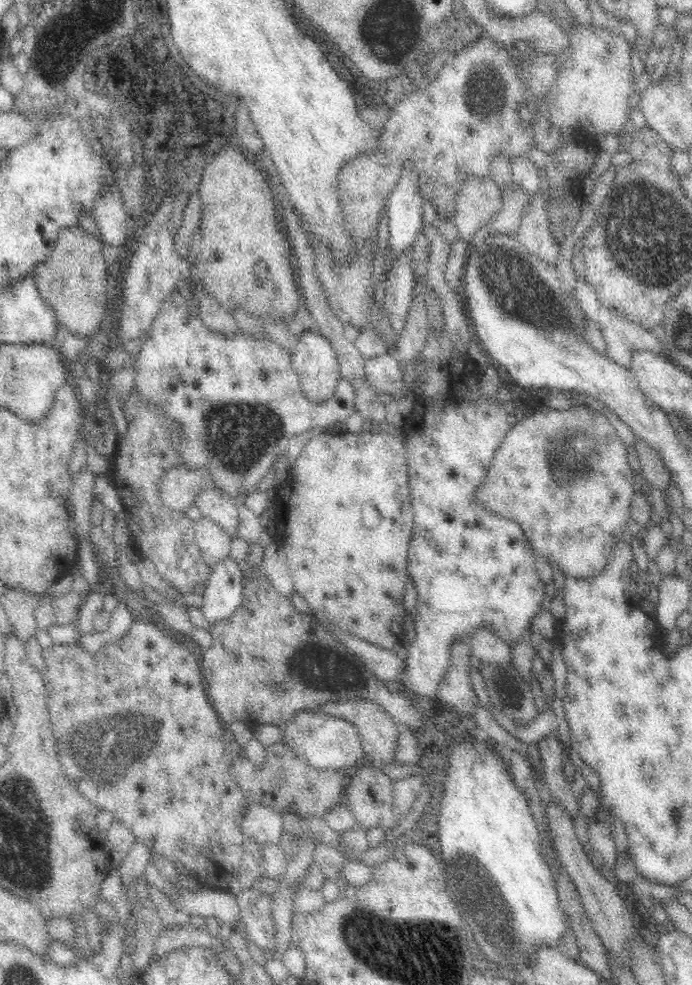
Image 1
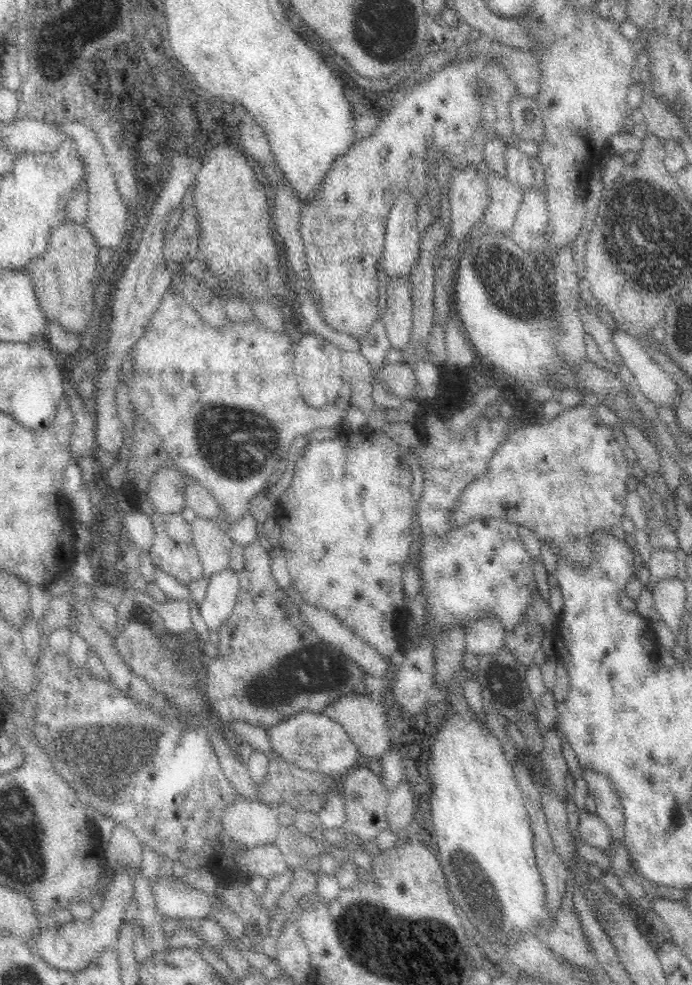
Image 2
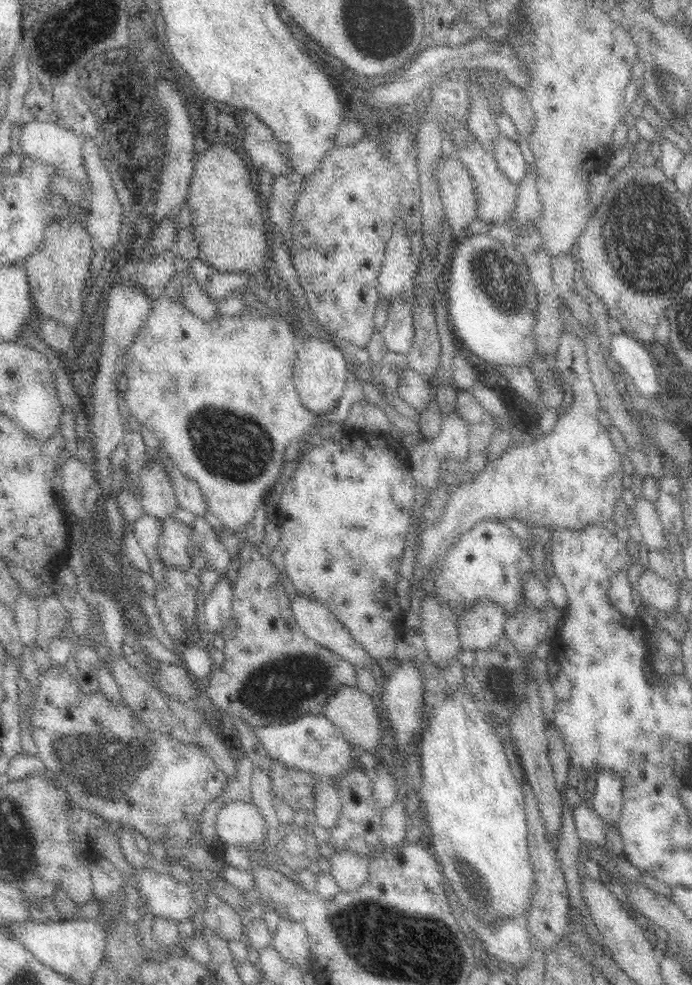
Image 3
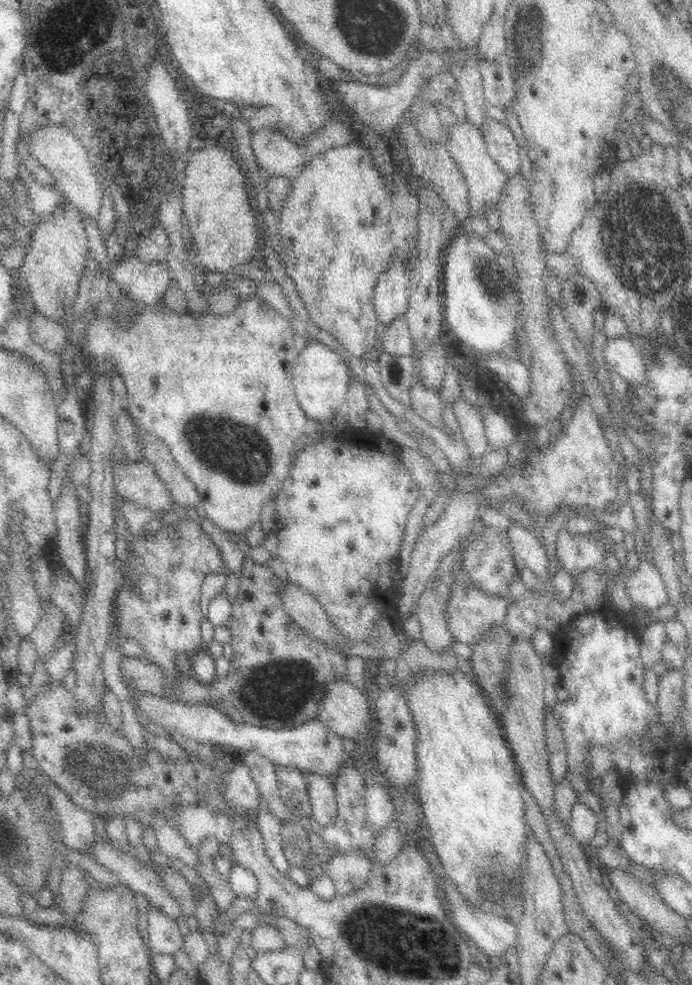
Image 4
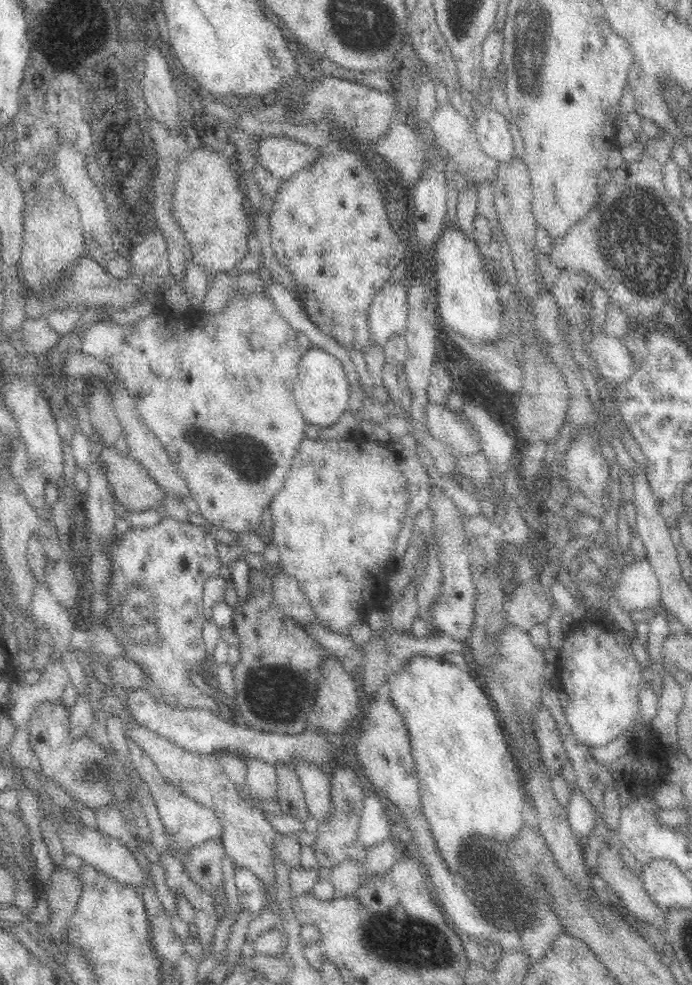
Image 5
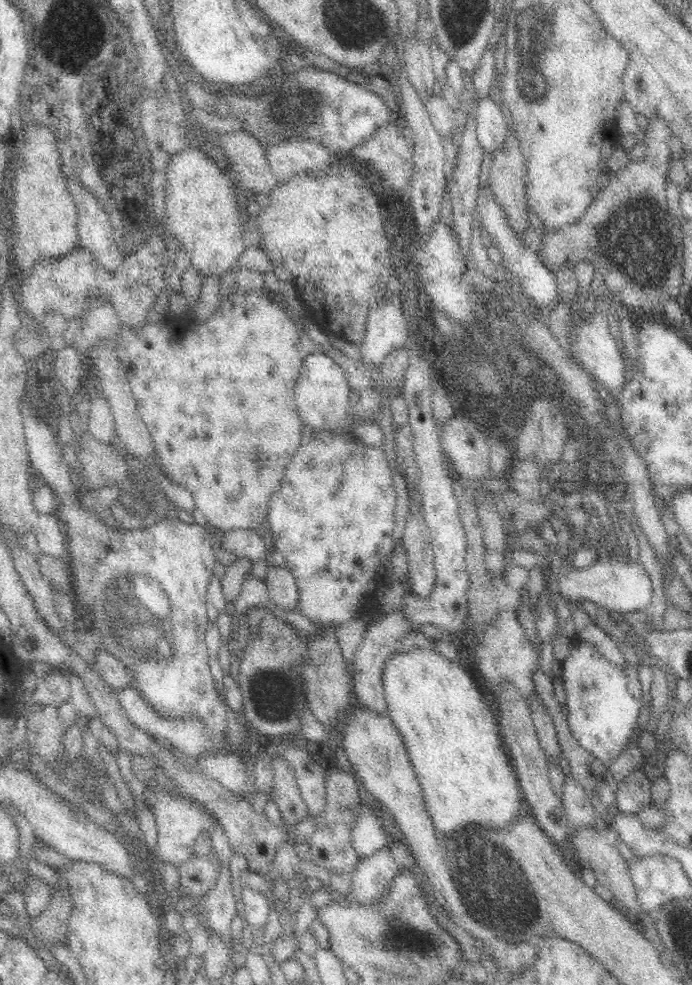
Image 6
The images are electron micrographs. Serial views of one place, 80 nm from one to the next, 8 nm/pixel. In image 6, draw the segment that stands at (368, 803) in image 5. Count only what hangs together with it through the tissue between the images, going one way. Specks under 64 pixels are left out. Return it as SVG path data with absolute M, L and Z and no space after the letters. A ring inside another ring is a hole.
M363 806L351 831L351 844L359 861L368 860L387 847L390 837L386 834L382 821L376 818L374 810Z

